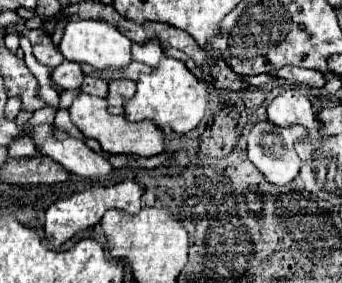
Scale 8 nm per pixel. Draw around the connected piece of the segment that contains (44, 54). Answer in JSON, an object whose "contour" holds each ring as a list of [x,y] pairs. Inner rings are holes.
{"contour":[[[43,32],[43,42],[33,44],[33,56],[35,56],[41,64],[45,64],[47,68],[55,68],[55,66],[59,66],[59,64],[63,62],[63,54],[53,46],[51,36],[45,34],[45,32]]]}

